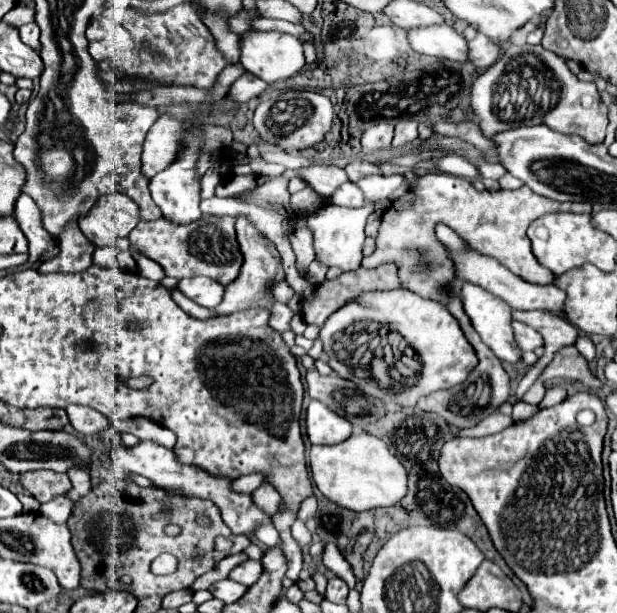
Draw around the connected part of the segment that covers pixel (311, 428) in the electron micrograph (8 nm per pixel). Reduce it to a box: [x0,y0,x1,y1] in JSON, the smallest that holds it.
[307,401,351,445]

